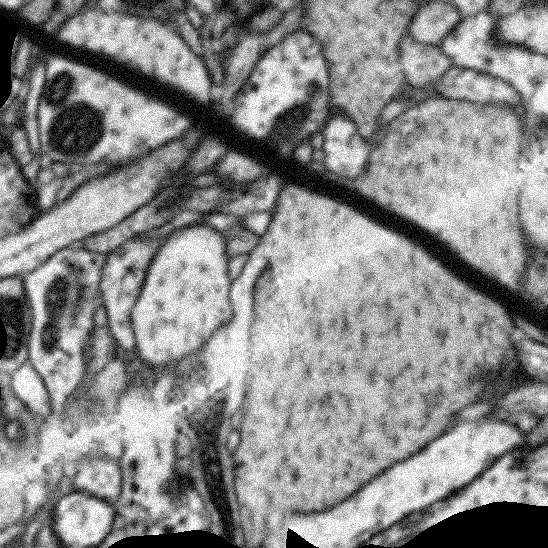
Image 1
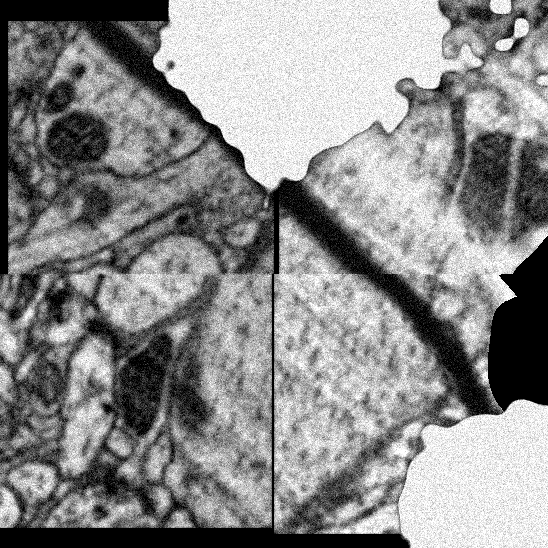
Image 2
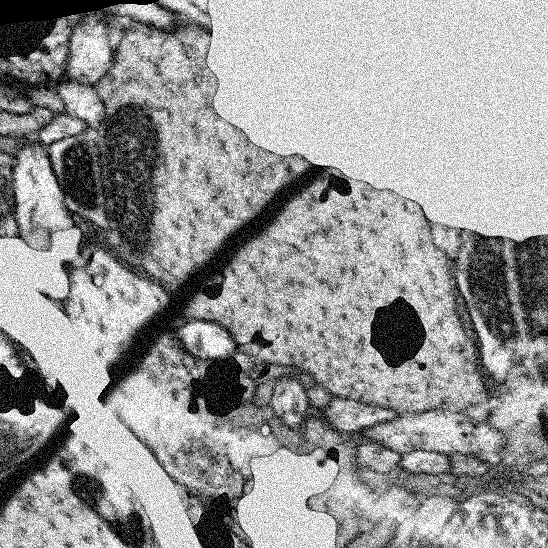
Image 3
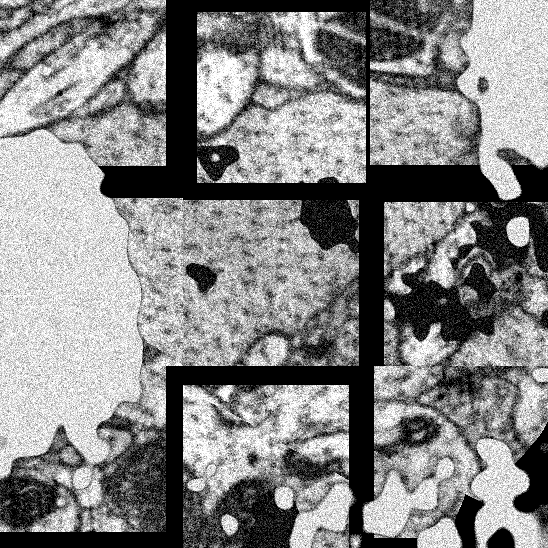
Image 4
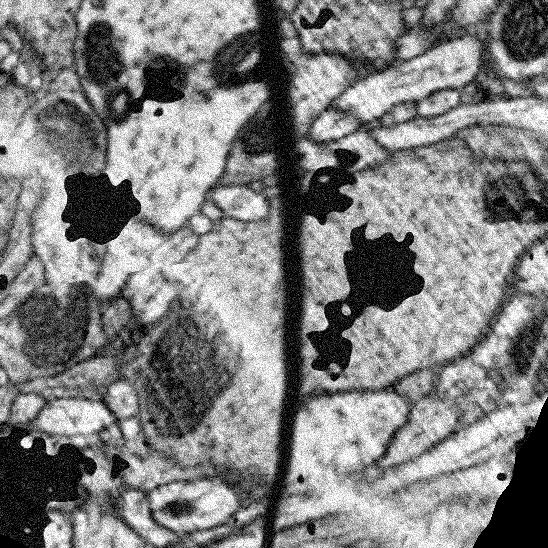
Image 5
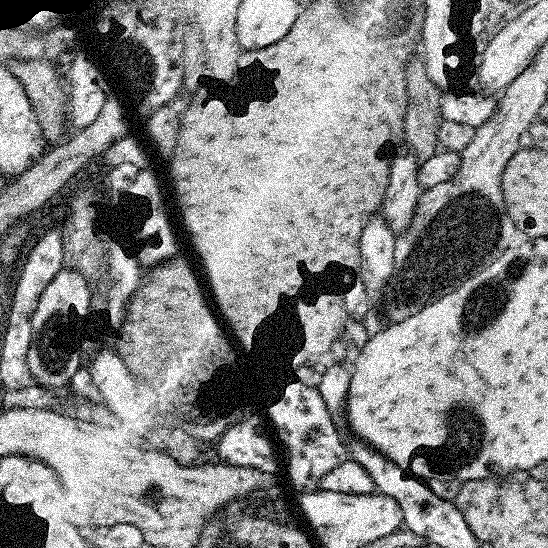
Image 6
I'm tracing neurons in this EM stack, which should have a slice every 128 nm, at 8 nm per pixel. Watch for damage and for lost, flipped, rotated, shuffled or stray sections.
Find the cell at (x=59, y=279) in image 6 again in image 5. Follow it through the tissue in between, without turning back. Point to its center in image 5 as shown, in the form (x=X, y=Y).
(x=181, y=508)

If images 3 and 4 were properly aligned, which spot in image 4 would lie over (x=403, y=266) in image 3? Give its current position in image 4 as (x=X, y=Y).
(x=324, y=139)

